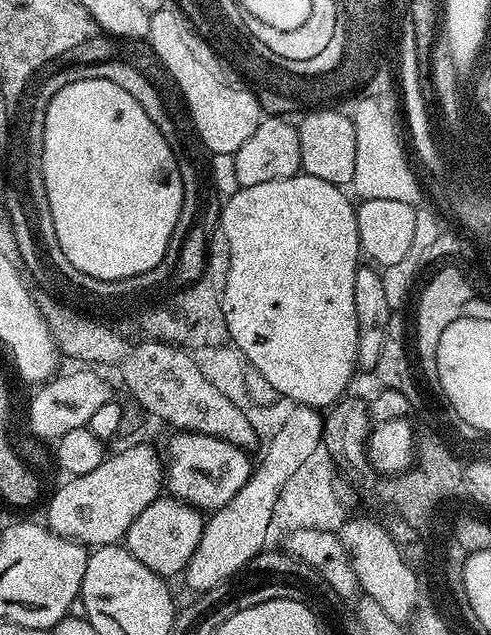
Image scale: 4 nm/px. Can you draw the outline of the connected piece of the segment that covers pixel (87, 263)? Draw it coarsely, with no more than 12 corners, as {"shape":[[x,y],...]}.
{"shape":[[82,78],[47,105],[41,168],[76,269],[167,258],[177,158],[140,101]]}

